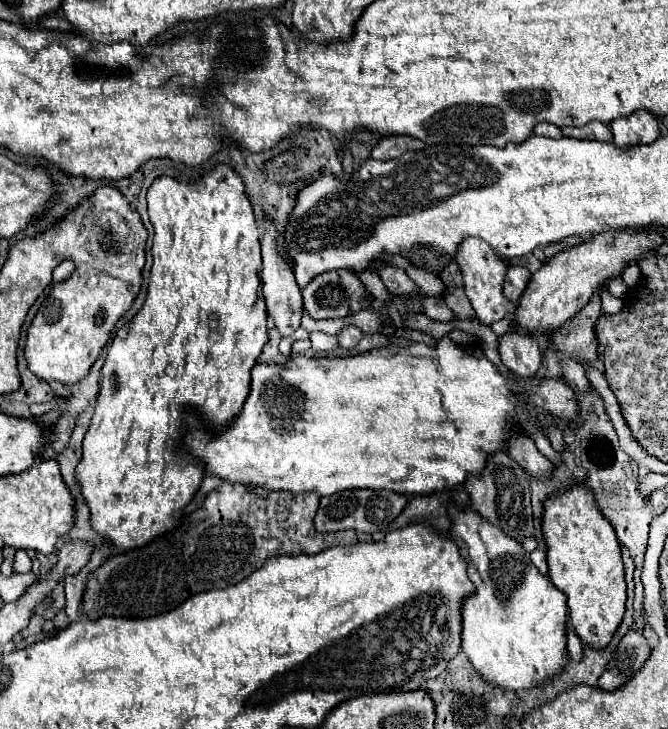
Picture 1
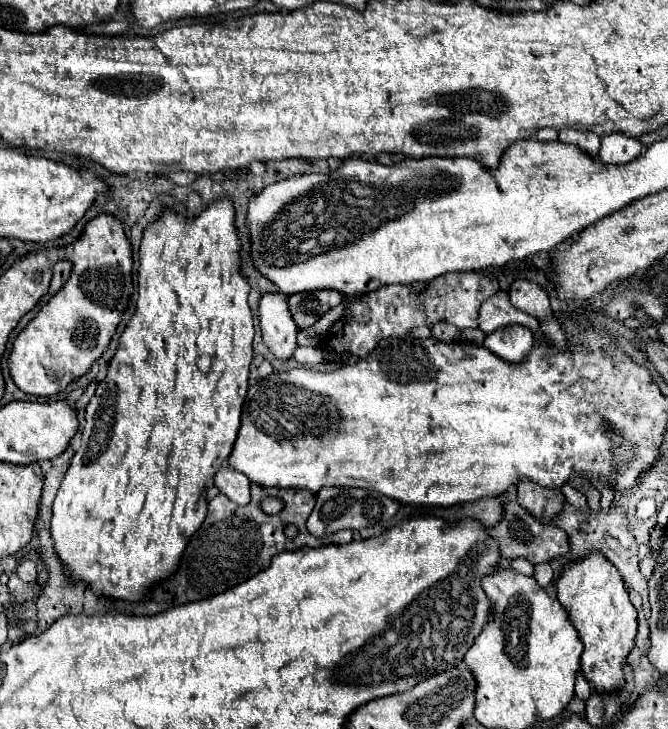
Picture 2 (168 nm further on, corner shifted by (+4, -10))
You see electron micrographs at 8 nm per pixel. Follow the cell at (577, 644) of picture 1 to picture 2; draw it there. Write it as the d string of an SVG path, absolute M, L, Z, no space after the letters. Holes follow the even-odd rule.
M578 671L578 673L576 673L576 695L578 695L580 699L588 699L590 693L592 693L592 689L590 689L584 673Z

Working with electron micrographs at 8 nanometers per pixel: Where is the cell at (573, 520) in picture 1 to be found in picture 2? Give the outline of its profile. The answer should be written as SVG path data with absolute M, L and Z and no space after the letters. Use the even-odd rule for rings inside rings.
M598 551L588 553L584 559L568 563L560 579L556 581L556 597L568 609L570 619L584 643L580 657L584 677L596 691L620 691L624 689L622 665L628 651L634 647L636 635L636 609L628 599L626 585L618 575L618 569L606 561Z

